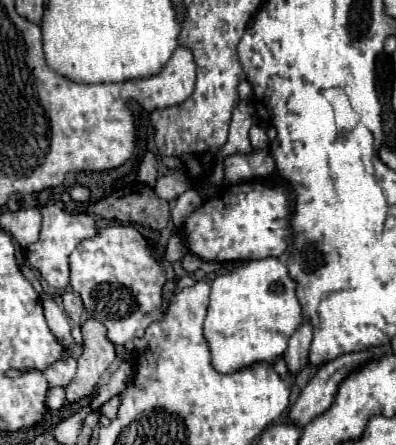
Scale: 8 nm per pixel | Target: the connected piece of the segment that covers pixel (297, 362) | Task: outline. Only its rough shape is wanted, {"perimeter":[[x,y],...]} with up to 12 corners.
{"perimeter":[[304,321],[288,341],[284,359],[298,373],[308,363],[312,325]]}

